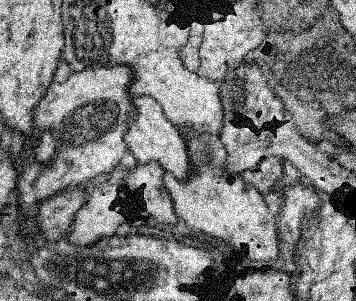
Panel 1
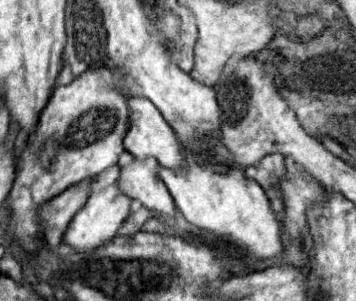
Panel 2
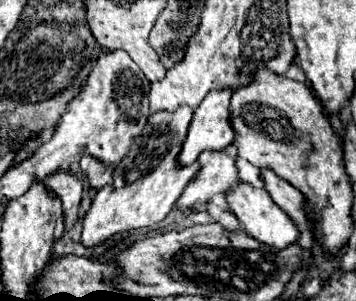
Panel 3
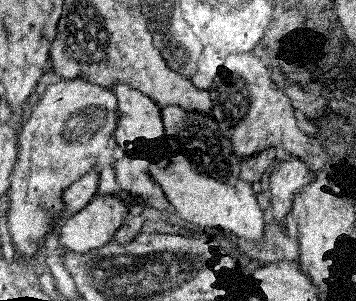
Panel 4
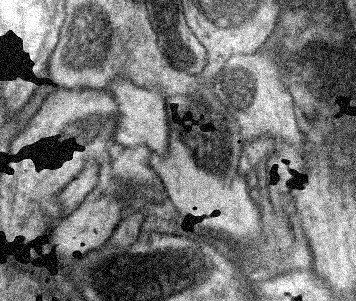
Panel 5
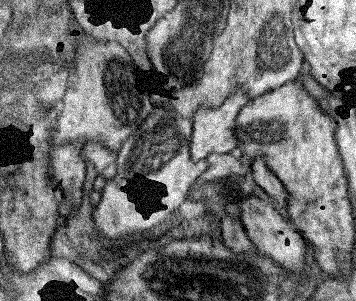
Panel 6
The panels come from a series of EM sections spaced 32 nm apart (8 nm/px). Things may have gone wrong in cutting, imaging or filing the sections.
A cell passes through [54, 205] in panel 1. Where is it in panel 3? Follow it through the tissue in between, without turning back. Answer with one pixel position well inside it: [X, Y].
[289, 199]

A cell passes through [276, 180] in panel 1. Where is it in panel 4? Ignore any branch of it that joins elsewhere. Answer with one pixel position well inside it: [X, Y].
[254, 168]

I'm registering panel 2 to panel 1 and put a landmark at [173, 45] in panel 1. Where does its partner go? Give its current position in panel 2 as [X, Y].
[165, 42]

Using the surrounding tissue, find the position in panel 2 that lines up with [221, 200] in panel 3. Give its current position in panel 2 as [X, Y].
[133, 207]

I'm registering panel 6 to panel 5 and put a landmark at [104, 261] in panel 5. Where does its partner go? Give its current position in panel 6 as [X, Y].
[257, 267]

